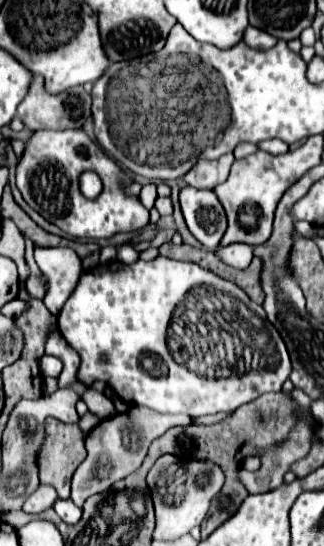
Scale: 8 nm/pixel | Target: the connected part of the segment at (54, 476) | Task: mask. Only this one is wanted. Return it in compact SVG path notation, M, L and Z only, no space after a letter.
M49 418L45 426L45 440L37 452L39 480L43 484L51 484L59 498L69 498L71 476L85 456L85 434L79 426Z

